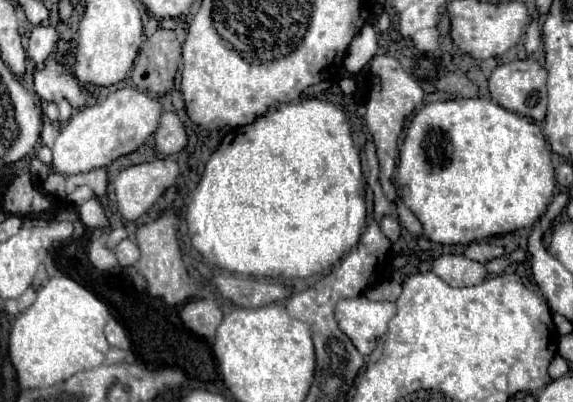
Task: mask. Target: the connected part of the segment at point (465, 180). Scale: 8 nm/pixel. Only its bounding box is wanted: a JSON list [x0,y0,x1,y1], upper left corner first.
[398,98,554,244]

